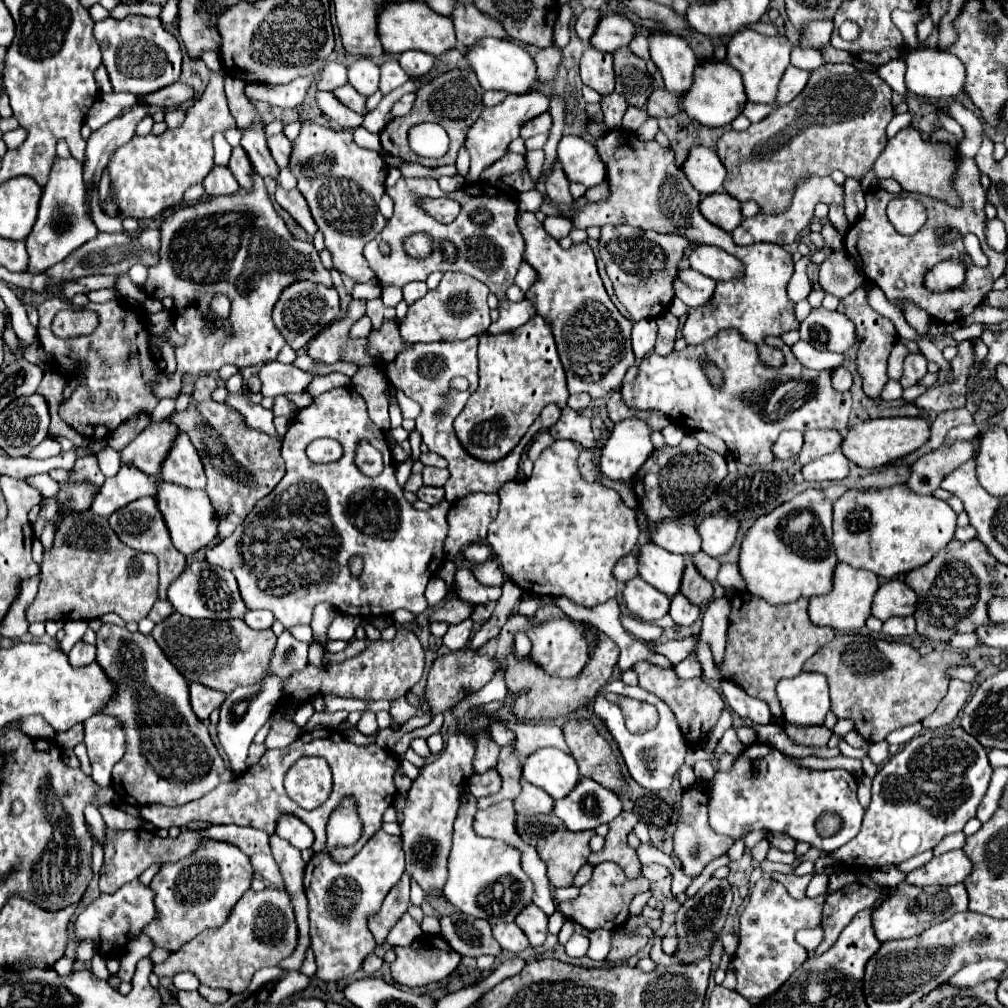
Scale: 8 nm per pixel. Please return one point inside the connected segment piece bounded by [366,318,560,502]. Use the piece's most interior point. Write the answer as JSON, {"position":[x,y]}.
{"position":[423,372]}

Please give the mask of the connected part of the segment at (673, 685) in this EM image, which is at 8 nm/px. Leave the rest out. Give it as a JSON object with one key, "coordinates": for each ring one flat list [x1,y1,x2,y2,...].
{"coordinates":[[638,662,634,666,634,670,640,678,640,686,646,688,648,692,656,694,660,700,664,700,670,706,688,744,700,744,706,738,706,734,710,732,710,728,718,722,718,718,724,710,722,696,710,684,706,684,702,680,680,680,672,668,660,668,650,662]]}

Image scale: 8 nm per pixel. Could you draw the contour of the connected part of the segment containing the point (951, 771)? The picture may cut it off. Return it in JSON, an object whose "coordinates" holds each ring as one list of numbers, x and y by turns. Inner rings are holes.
{"coordinates":[[944,726,920,732,880,768,872,782,872,802,864,814,862,830,840,850,832,852,832,858,852,868,880,868,886,864,900,864,920,852,932,850,942,842,942,838,960,832,964,824,976,816,976,808,988,788,990,776,992,768,988,764,986,748,962,728]]}

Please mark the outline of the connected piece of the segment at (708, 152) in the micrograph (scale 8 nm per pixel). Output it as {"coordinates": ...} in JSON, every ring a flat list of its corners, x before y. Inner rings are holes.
{"coordinates":[[702,144,692,146,688,158,682,164,682,170,702,196,722,190,726,168,712,148,706,148]]}

